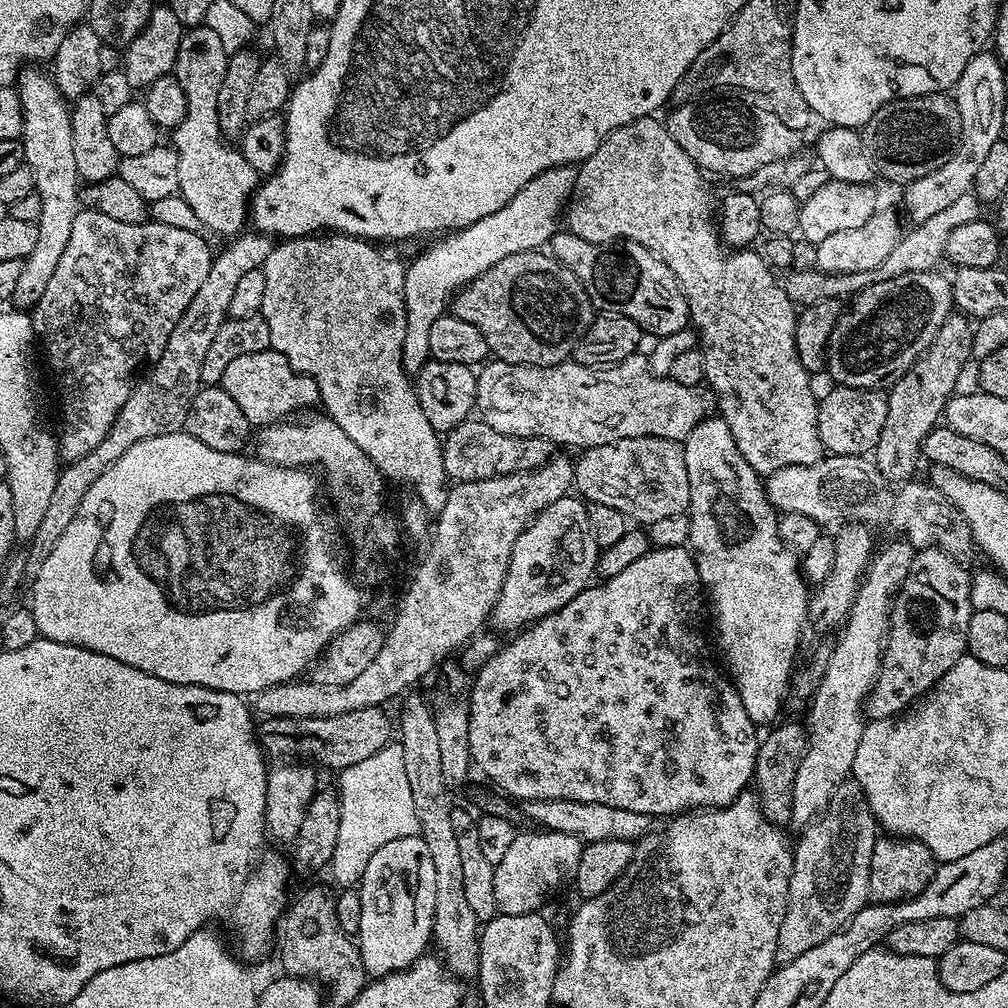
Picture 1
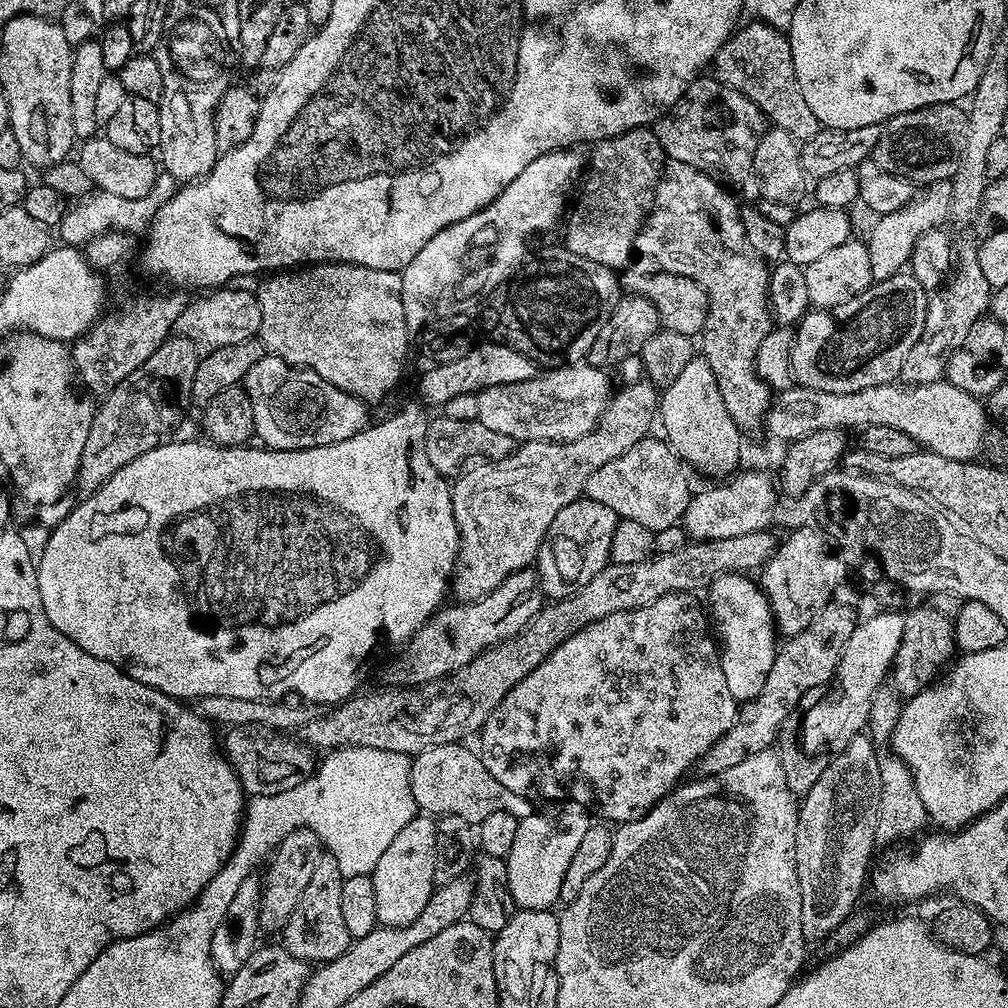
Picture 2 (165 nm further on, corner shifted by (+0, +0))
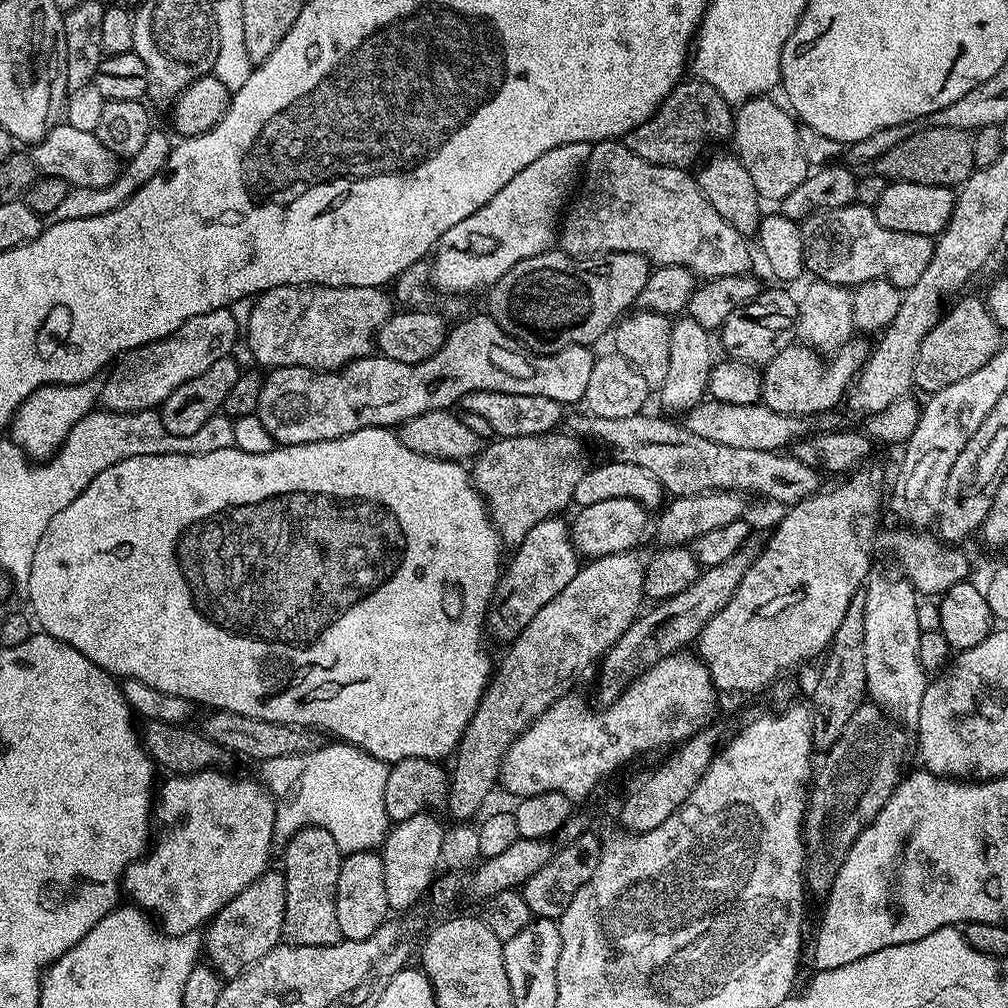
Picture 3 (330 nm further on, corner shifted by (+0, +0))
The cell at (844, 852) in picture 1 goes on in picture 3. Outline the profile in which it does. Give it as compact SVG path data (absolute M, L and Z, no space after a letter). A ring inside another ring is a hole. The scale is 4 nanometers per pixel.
M866 702L858 706L854 714L850 714L850 722L846 722L846 730L842 730L838 742L827 749L825 756L828 757L825 758L824 765L815 773L814 783L810 788L810 799L802 830L806 853L806 880L821 894L831 891L842 862L846 862L846 854L850 846L858 838L858 834L862 834L865 826L871 824L873 818L880 813L882 806L886 806L890 794L900 783L902 779L900 755L904 752L903 731L905 732L905 729L879 704Z

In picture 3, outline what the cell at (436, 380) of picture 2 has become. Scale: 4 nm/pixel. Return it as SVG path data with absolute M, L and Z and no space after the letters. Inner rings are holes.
M487 314L468 316L465 320L453 323L448 330L448 340L434 354L434 358L426 358L426 362L407 364L394 362L394 358L386 358L379 354L363 356L334 372L317 372L315 368L290 366L289 368L273 368L267 373L262 388L262 398L258 398L258 410L262 426L272 435L277 445L313 444L323 440L337 440L346 434L354 434L354 430L367 428L395 429L410 418L418 418L418 414L427 412L443 412L459 405L466 394L471 392L501 392L502 394L530 394L554 398L554 402L571 406L580 404L589 385L590 374L593 373L597 353L587 344L566 346L566 350L547 354L529 354L522 345L506 334L498 322Z

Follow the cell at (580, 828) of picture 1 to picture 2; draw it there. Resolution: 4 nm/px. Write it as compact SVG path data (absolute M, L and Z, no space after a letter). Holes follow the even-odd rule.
M463 743L443 744L433 748L425 748L412 760L410 770L410 794L414 798L417 809L432 818L446 815L458 815L469 825L479 825L482 818L490 814L505 812L514 814L522 820L534 811L533 801L528 796L514 794L514 790L506 790L490 770L480 761L479 755L472 752Z

